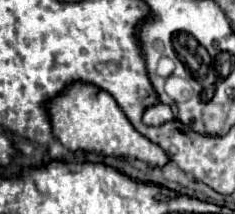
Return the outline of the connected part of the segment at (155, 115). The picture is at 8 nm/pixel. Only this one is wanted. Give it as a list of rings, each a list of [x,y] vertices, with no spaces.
[[[161,102],[155,104],[155,106],[151,106],[151,108],[147,108],[145,116],[149,116],[149,124],[151,124],[151,126],[161,126],[161,124],[165,124],[165,122],[175,120],[173,108],[167,106],[167,104],[161,104]]]

